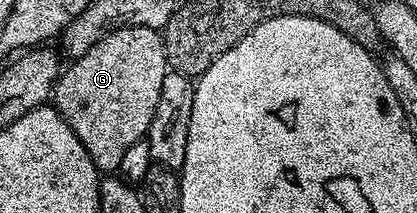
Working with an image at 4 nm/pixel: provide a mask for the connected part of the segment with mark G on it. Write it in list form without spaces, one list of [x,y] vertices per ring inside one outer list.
[[[116,28],[70,64],[73,65],[62,71],[53,86],[52,107],[65,119],[67,126],[75,130],[87,154],[91,154],[91,162],[95,162],[98,173],[116,173],[123,162],[123,153],[135,146],[135,142],[148,137],[151,118],[155,118],[155,106],[159,106],[159,90],[163,90],[167,71],[162,33],[156,28]]]

